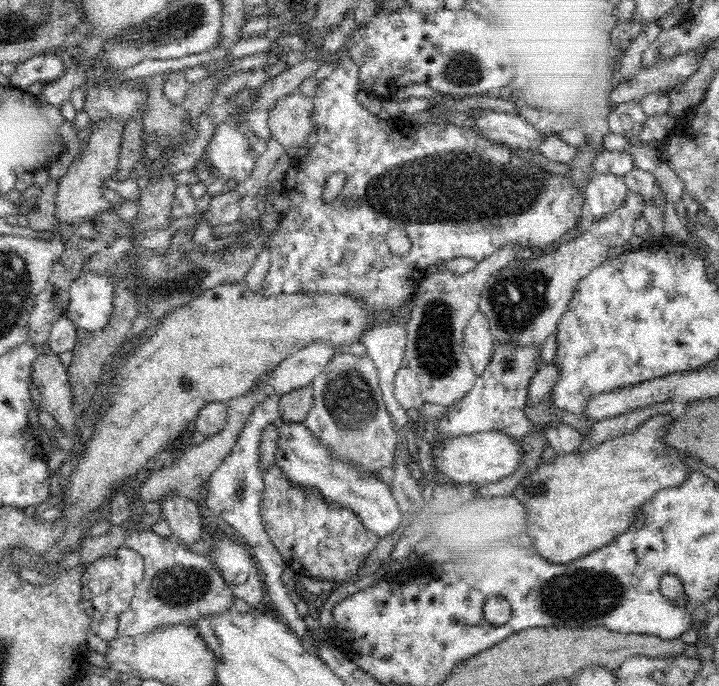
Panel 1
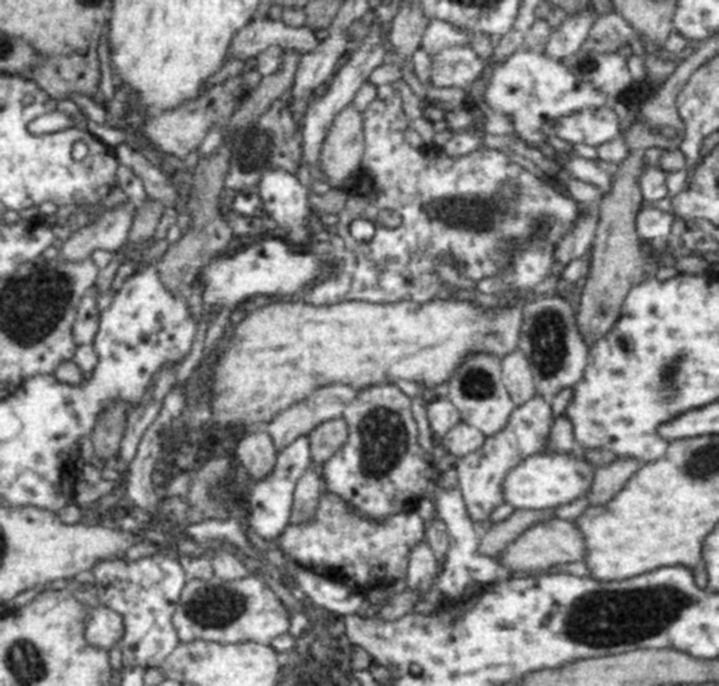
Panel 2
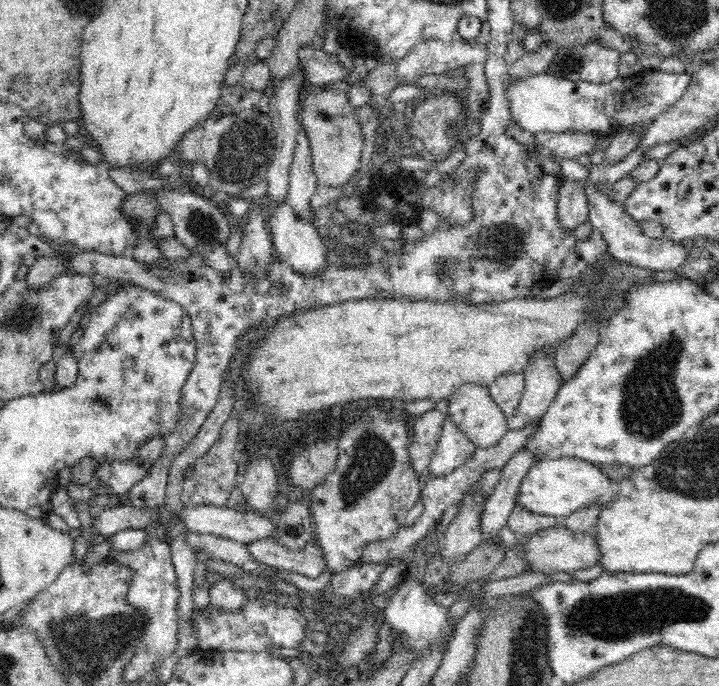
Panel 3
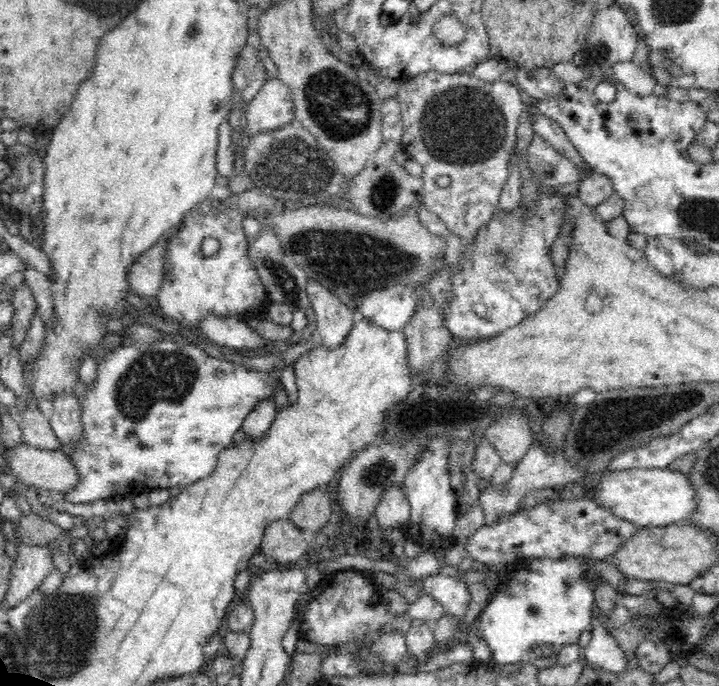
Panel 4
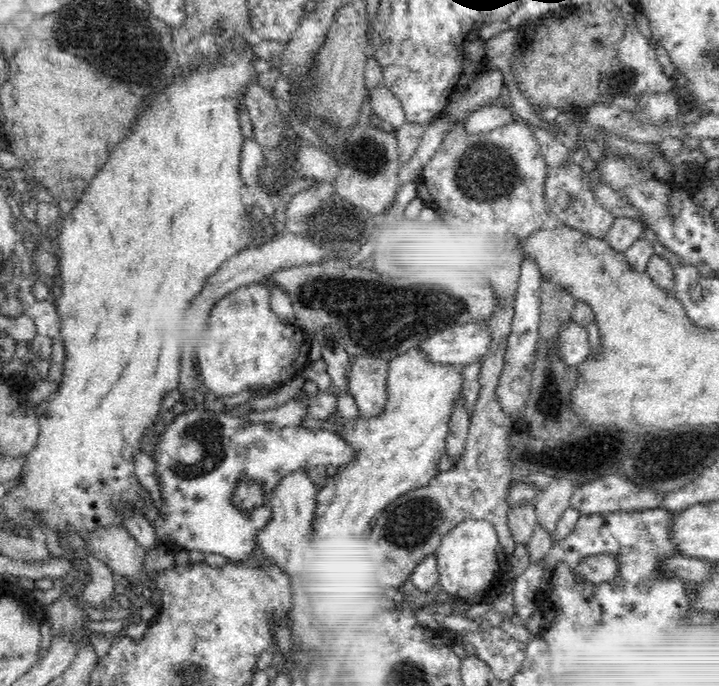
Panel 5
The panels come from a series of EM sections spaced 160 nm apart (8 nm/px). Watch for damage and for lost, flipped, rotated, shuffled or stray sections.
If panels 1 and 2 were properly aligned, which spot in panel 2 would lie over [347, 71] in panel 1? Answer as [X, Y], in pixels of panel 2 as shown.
[391, 92]

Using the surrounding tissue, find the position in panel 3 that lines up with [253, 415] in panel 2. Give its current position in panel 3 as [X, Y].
[244, 422]

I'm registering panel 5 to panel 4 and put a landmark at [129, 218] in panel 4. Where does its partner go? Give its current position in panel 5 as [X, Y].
[158, 276]

